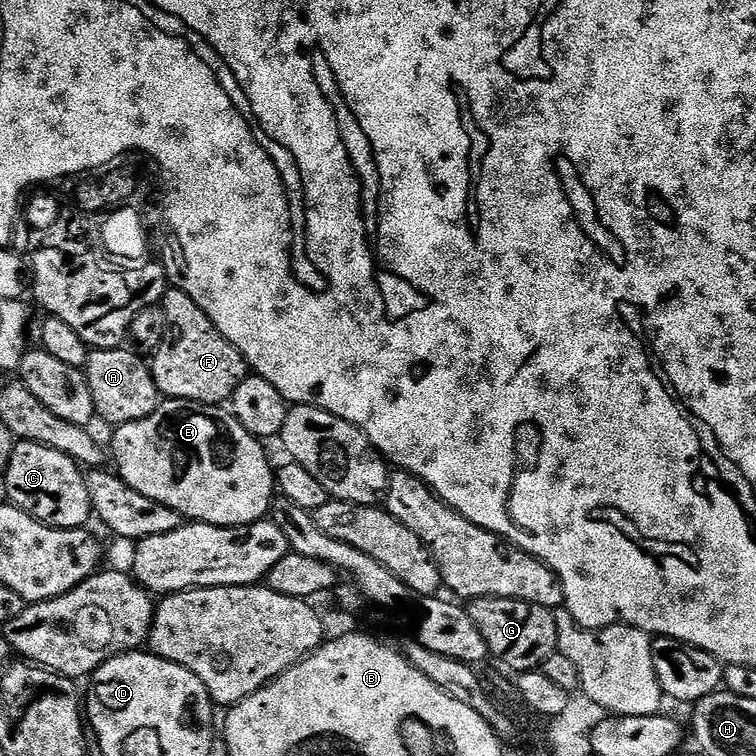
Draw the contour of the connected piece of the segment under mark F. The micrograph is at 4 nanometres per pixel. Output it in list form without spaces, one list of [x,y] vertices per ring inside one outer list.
[[[169,287],[162,305],[167,329],[164,341],[150,360],[152,377],[161,397],[217,406],[231,401],[234,390],[246,375],[244,355],[216,329],[183,288]]]

